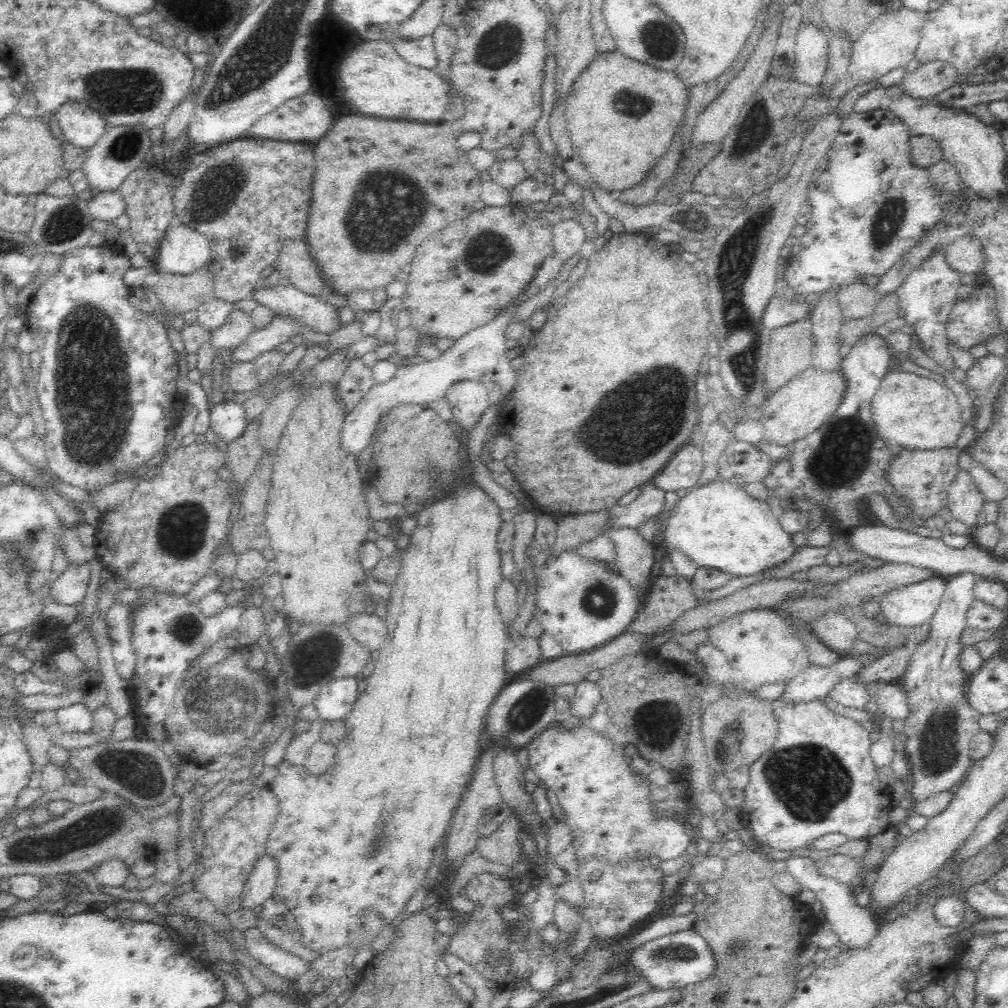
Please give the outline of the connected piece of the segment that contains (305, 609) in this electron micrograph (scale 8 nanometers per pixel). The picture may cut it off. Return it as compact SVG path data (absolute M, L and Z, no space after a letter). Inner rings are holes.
M322 384L302 398L302 404L292 412L280 438L271 476L272 492L265 520L266 533L270 536L267 554L276 562L274 572L281 579L282 614L300 625L332 623L345 626L354 615L368 612L371 602L371 595L366 594L367 572L359 561L359 548L373 529L365 488L362 488L366 483L360 479L356 458L340 450L340 444L336 442L344 422L344 404L334 396L334 386Z

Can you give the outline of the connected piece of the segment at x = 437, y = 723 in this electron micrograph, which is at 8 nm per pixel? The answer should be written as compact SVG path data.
M470 475L470 480L460 483L445 497L442 497L437 501L432 501L431 503L426 504L426 506L419 507L413 516L418 528L414 530L414 536L411 536L410 543L408 544L406 551L401 556L402 561L400 572L398 573L396 580L391 584L390 600L389 605L387 606L387 617L385 618L385 623L388 629L387 639L382 645L381 650L374 655L373 673L365 680L366 688L364 688L364 692L358 695L354 708L350 710L350 712L342 719L347 726L346 736L344 736L344 738L342 738L342 740L336 744L337 754L334 765L325 774L318 776L311 776L305 768L296 768L294 765L289 764L285 760L276 766L278 769L278 774L275 776L275 779L270 786L270 790L274 794L274 797L278 800L278 816L276 816L276 820L272 822L272 830L270 830L270 834L268 834L268 838L266 838L266 844L264 844L264 854L272 855L277 863L278 877L276 877L274 895L282 898L282 903L284 903L286 908L290 910L290 914L296 918L296 924L298 924L297 939L300 944L323 956L327 952L338 950L345 946L352 947L356 949L356 952L358 952L364 945L370 945L373 939L381 934L384 928L393 925L392 922L394 922L394 919L406 908L406 903L412 898L412 896L414 896L414 894L416 894L418 889L421 888L427 872L431 871L433 850L440 844L440 842L444 842L444 838L446 837L447 830L449 828L448 824L450 824L451 818L453 817L455 810L458 808L463 798L463 794L468 787L469 780L475 772L476 764L480 756L480 733L485 728L485 718L488 714L490 705L498 696L498 693L505 687L506 683L512 678L507 674L506 669L504 669L504 654L509 649L508 642L506 640L506 623L496 608L494 598L496 587L502 582L503 579L502 575L500 574L501 557L498 553L498 548L496 547L497 534L502 524L502 519L500 519L501 510L496 507L496 504L494 501L492 501L490 496L487 495L482 488L478 487L471 477L472 475Z

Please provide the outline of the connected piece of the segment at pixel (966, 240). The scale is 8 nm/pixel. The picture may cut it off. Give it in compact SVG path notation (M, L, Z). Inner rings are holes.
M972 234L961 236L946 247L945 260L960 274L980 274L985 262L982 242Z

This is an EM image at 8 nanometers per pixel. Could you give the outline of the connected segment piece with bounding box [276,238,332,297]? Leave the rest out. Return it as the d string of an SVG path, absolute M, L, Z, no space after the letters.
M286 238L276 265L282 271L282 279L297 290L314 297L321 293L332 293L309 255L309 247L304 238Z

